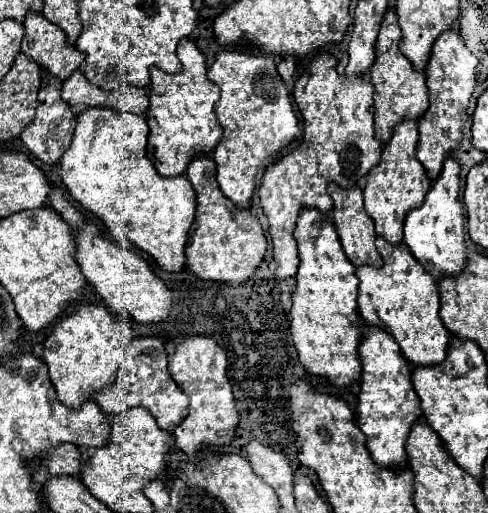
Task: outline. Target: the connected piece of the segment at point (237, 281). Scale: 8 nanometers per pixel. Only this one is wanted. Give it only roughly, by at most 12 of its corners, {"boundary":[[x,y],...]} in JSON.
{"boundary":[[210,155],[186,171],[196,219],[188,269],[240,287],[264,259],[252,211],[216,183]]}

